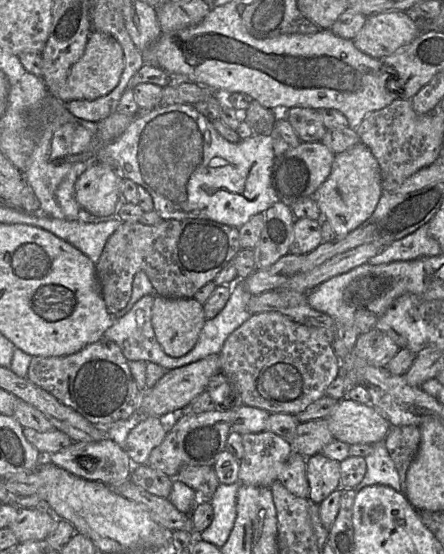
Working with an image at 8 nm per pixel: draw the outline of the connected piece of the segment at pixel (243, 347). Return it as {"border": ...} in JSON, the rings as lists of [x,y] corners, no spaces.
{"border":[[[280,312],[251,315],[225,341],[220,353],[220,370],[236,387],[242,405],[263,409],[271,414],[297,415],[326,394],[328,386],[339,376],[341,360],[321,328],[298,323]]]}

